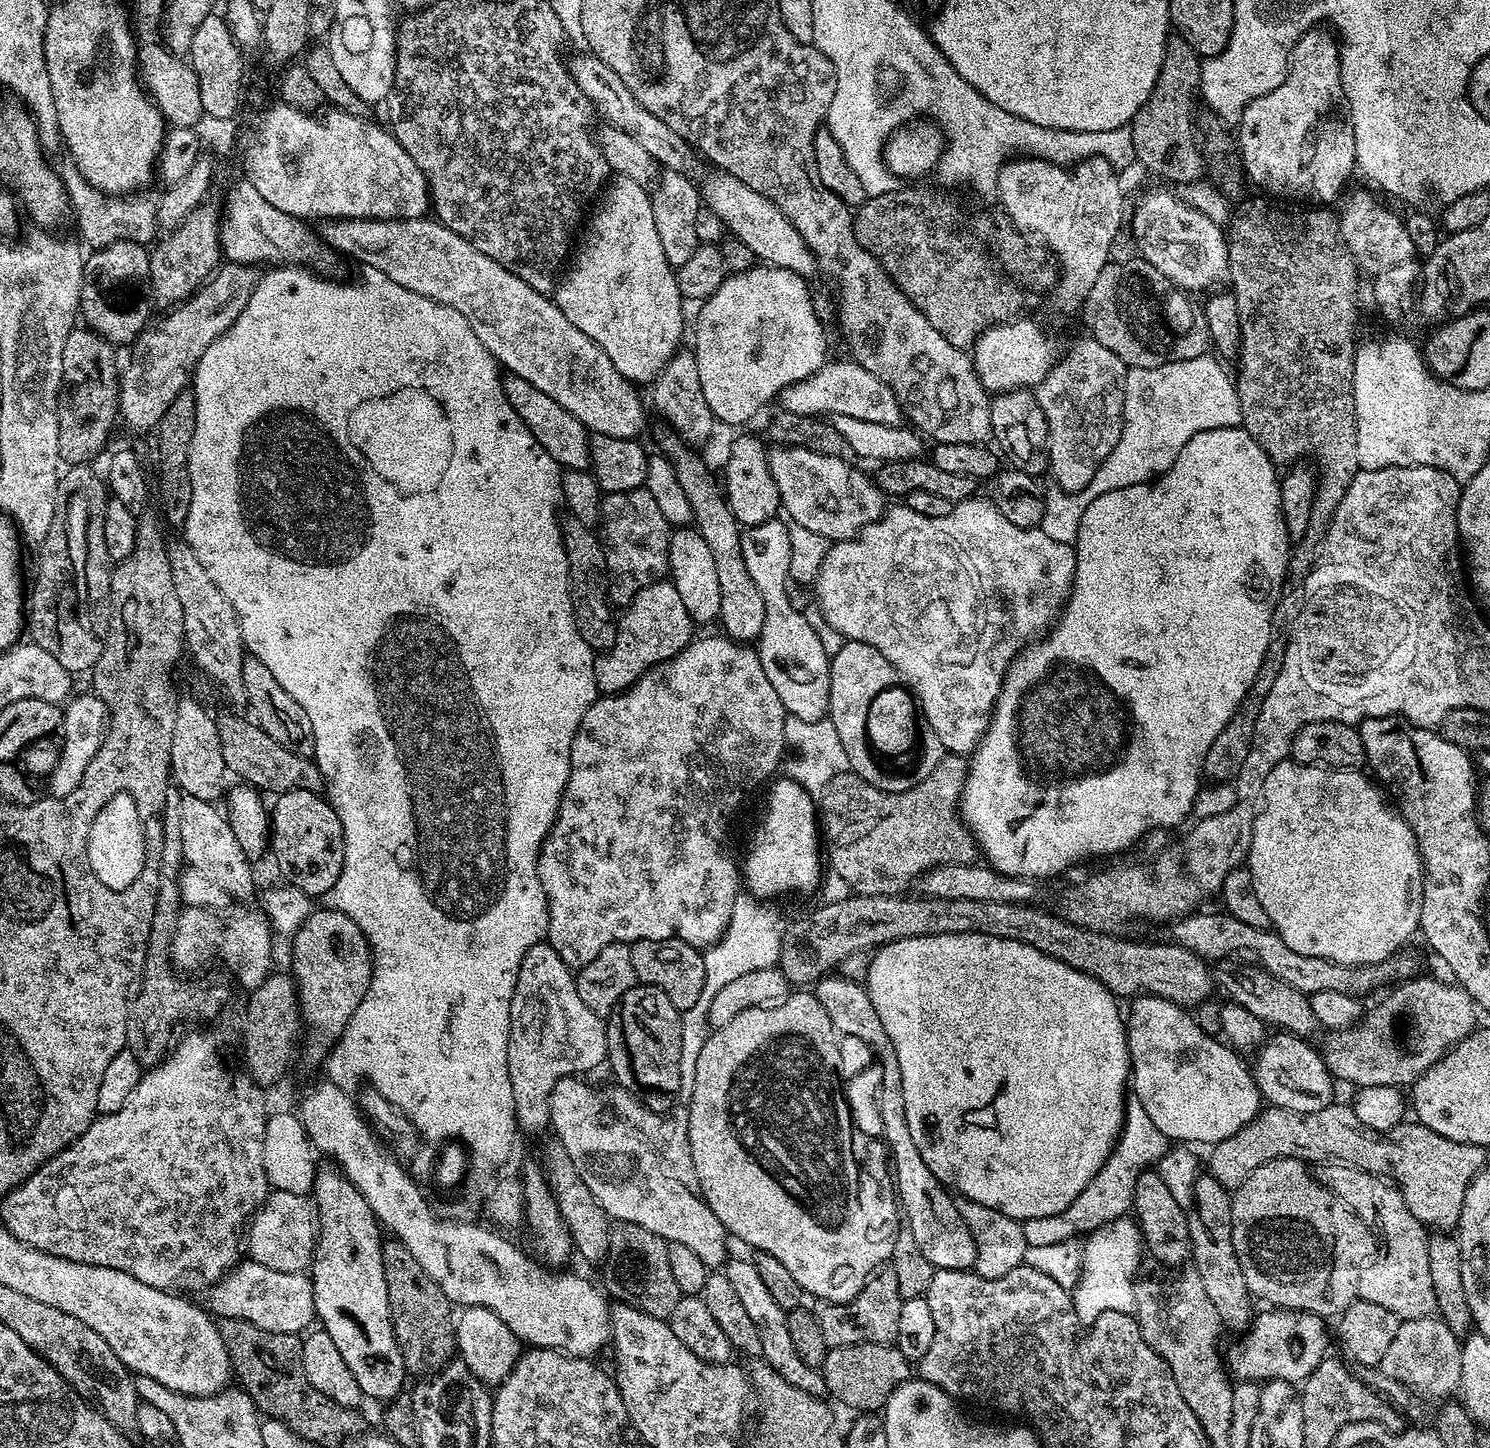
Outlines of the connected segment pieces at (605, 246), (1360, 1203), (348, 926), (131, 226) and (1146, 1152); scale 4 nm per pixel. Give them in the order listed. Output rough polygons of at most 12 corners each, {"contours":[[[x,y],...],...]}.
{"contours":[[[616,176],[559,277],[558,310],[651,385],[686,301],[649,189]],[[1324,1162],[1320,1183],[1384,1239],[1357,1297],[1436,1316],[1426,1228],[1375,1172]],[[311,911],[291,937],[302,1060],[327,1061],[372,981],[346,914]],[[70,160],[59,173],[81,241],[145,246],[160,228],[149,193],[118,196],[86,182]],[[1134,1096],[1102,1170],[1066,1210],[1023,1221],[1028,1247],[1091,1234],[1132,1208],[1170,1149]]]}

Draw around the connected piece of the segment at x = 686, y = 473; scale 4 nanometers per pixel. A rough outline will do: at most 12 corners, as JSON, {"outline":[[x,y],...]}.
{"outline":[[675,431],[660,440],[718,573],[730,640],[760,639],[764,603],[742,525],[708,464]]}

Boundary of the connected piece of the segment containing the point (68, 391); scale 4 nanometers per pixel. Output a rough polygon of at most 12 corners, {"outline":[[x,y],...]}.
{"outline":[[77,326],[62,350],[58,446],[87,465],[118,424],[117,349]]}

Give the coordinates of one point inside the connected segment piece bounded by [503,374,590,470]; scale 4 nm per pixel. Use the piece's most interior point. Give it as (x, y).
(565, 438)

